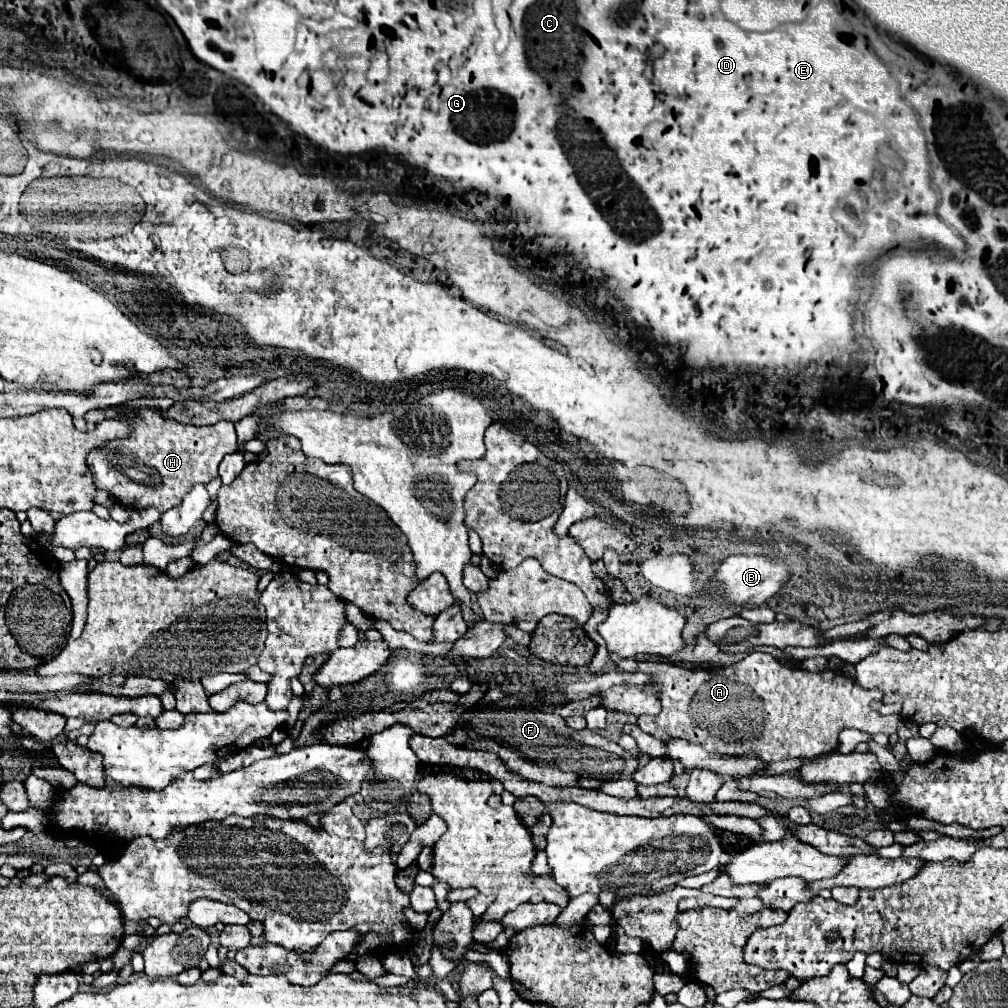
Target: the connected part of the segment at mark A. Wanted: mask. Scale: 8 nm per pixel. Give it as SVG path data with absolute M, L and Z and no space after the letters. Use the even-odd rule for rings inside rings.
M750 652L740 662L722 670L696 670L666 662L640 662L638 668L650 676L648 686L658 688L662 704L660 714L638 716L638 728L662 742L670 738L684 738L688 742L698 742L706 750L718 750L718 754L746 754L748 750L754 750L762 762L800 756L812 758L834 752L838 748L838 734L844 728L856 728L870 736L894 734L900 722L898 714L882 716L870 708L870 702L880 700L882 692L860 688L854 680L846 680L840 670L810 674L800 668L786 668L768 652Z

